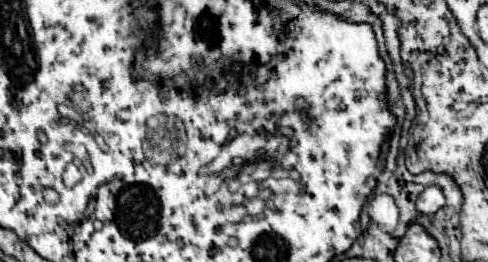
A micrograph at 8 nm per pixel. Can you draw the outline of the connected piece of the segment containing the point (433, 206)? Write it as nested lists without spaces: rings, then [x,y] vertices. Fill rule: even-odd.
[[[432,185],[432,187],[428,187],[428,189],[424,189],[420,195],[418,195],[418,199],[416,199],[416,209],[422,213],[422,215],[434,215],[438,209],[442,209],[444,207],[444,195],[442,195],[442,191],[440,191],[440,187],[436,187],[436,185]]]

